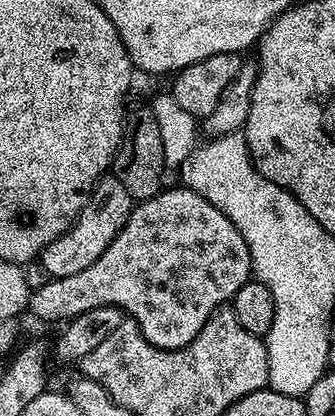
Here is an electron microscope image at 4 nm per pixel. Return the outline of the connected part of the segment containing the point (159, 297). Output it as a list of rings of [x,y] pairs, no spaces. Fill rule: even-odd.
[[[165,188],[154,198],[137,202],[119,236],[111,240],[107,252],[103,252],[95,264],[83,268],[83,272],[45,280],[38,290],[36,287],[30,293],[28,313],[33,313],[41,322],[64,324],[91,308],[117,306],[137,323],[151,345],[164,350],[182,350],[184,346],[190,346],[213,312],[222,309],[243,284],[251,281],[253,265],[247,240],[239,236],[239,228],[235,228],[235,224],[231,224],[231,220],[199,192],[180,189]]]

